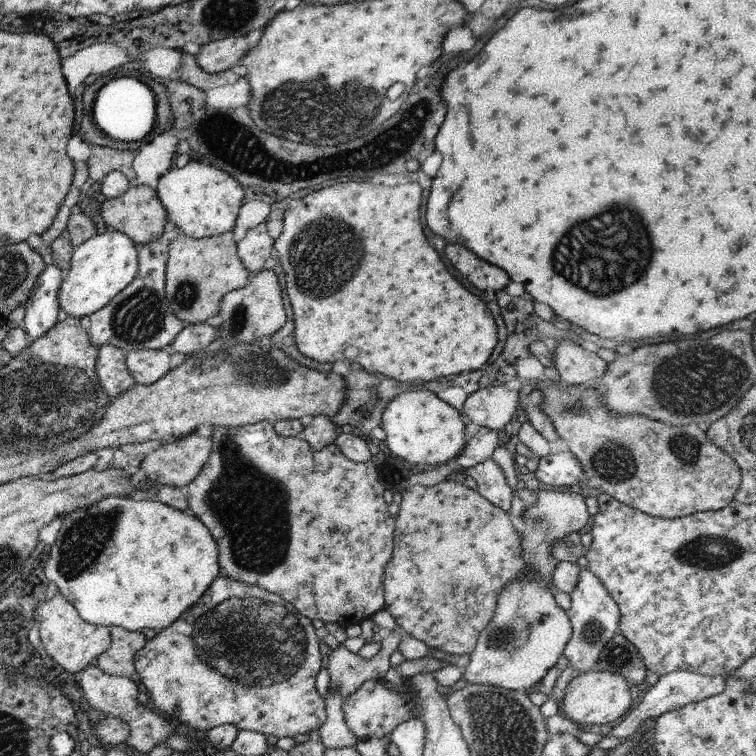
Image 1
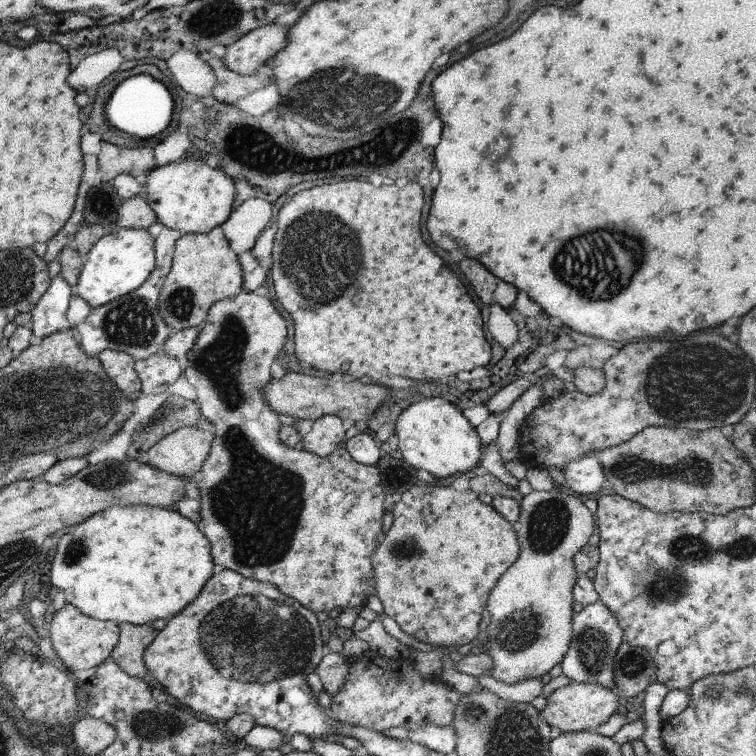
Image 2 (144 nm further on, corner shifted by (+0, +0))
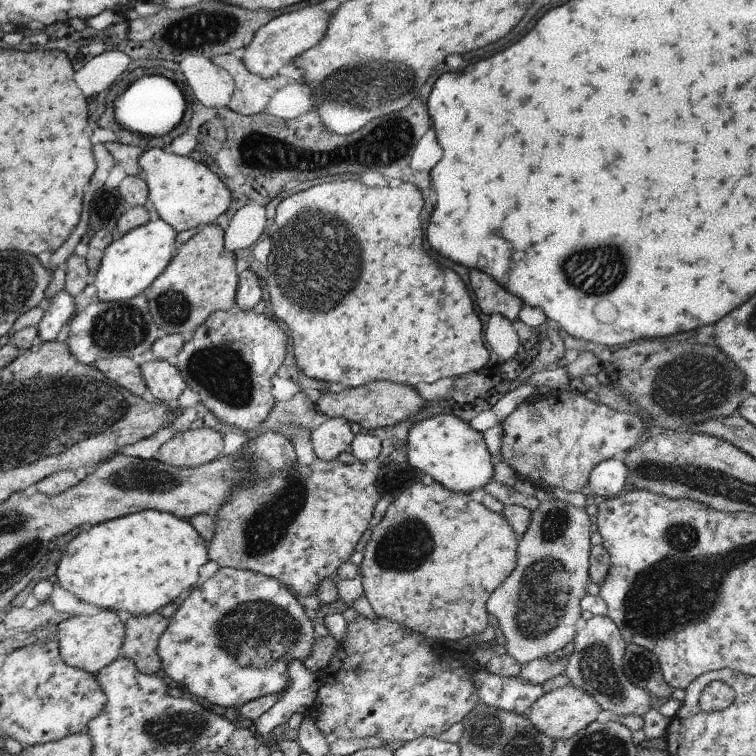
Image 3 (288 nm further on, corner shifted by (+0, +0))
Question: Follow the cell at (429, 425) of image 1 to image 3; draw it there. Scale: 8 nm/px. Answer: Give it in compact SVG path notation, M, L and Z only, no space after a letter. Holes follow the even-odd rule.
M435 414L431 418L423 418L421 422L415 420L407 432L407 462L413 468L429 474L435 484L445 486L451 492L467 494L469 490L483 488L487 482L493 480L493 464L489 464L489 454L483 444L481 432L473 430L455 414Z

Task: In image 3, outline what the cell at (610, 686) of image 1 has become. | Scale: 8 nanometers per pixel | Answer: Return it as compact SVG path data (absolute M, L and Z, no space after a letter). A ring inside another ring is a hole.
M567 684L563 688L555 688L547 694L543 694L539 700L533 702L533 706L525 712L525 716L531 720L531 724L543 732L545 736L549 736L551 740L567 740L575 734L579 734L579 730L587 728L591 722L595 722L597 714L601 712L601 706L597 704L597 700L587 694L583 688L577 688L573 684Z

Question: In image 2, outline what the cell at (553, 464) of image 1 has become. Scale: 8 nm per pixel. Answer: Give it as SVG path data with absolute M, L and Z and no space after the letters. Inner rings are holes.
M593 454L565 464L561 472L563 472L563 486L573 490L575 494L595 494L597 490L605 490L605 472Z

